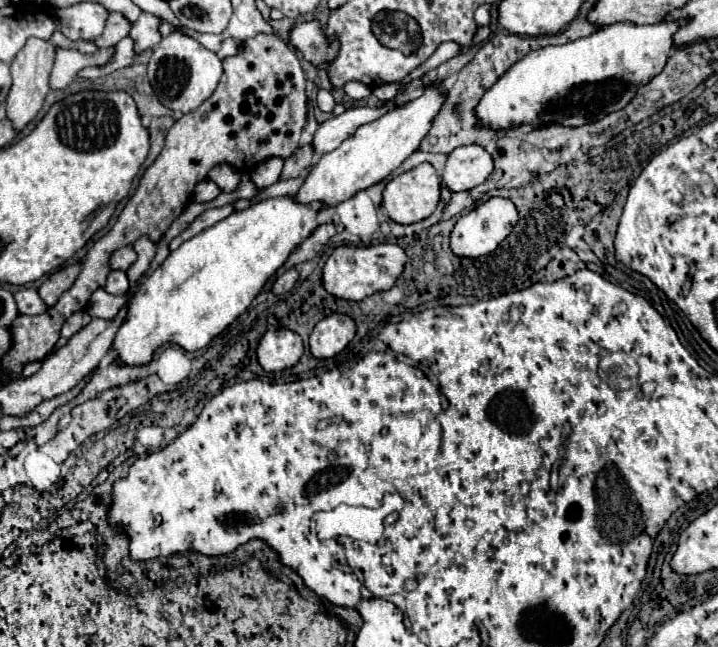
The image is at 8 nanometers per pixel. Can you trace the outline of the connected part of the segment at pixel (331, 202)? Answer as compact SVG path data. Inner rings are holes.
M427 86L419 98L409 100L397 106L395 110L383 114L381 118L357 128L357 132L349 136L337 150L321 156L321 160L311 168L303 186L295 194L295 200L297 202L321 200L325 208L329 208L351 198L355 192L365 190L387 178L395 168L401 166L401 162L407 156L411 156L419 148L421 140L427 136L431 128L433 118L439 114L445 98L447 96L441 90Z

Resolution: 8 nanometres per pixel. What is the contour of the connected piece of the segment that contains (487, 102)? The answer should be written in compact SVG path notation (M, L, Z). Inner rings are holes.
M663 20L651 26L611 24L587 38L533 50L517 60L479 100L475 108L477 126L489 126L493 130L519 128L523 124L535 128L577 128L597 122L609 112L625 108L641 86L663 72L669 50L675 46L673 34L683 24L687 20Z

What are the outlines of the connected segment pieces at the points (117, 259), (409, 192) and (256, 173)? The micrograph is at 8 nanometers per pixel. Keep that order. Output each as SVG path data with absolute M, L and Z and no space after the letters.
M125 246L125 248L119 248L117 252L111 254L109 264L111 264L111 270L127 270L135 260L137 260L137 254L133 252L133 248Z
M431 164L395 176L383 190L383 208L399 224L415 224L433 214L439 204L441 182Z
M275 156L275 158L269 158L267 162L261 162L253 172L251 172L251 178L253 182L259 186L259 188L267 188L271 184L275 184L281 176L281 170L283 170L283 158Z

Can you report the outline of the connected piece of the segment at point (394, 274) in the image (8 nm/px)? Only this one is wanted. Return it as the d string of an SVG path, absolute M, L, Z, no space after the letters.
M373 244L373 246L339 246L329 256L325 268L323 268L323 286L329 294L343 298L343 300L363 300L365 296L371 296L381 290L393 288L395 280L403 272L403 266L407 262L407 254L397 244Z

